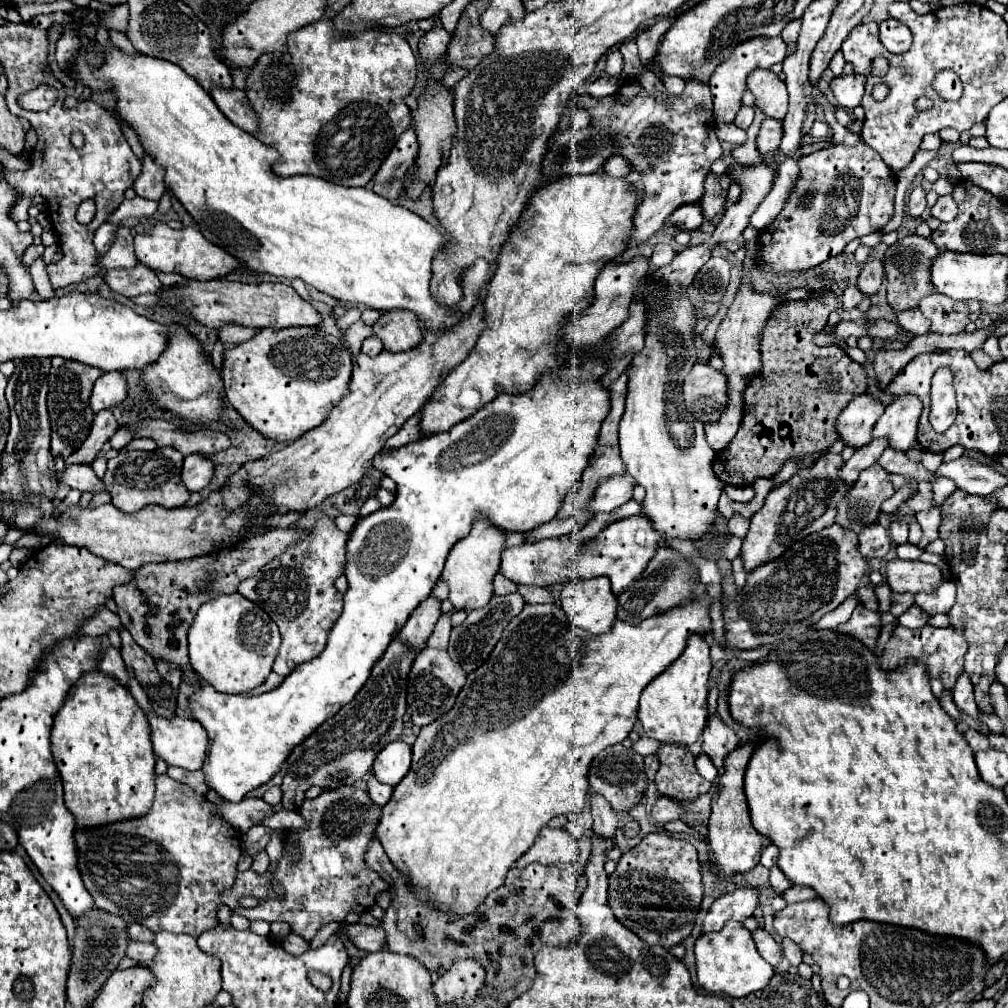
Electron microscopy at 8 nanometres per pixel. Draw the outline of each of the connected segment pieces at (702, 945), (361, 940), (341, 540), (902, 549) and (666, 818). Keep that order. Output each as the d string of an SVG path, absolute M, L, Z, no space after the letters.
M727 922L723 930L701 934L695 942L695 960L697 960L697 980L707 992L725 992L737 998L743 998L751 992L763 990L775 968L771 968L755 948L753 934L741 922Z
M353 924L353 926L347 926L343 928L349 938L353 940L353 944L365 952L371 952L371 950L381 950L385 948L387 944L387 934L383 930L383 926L367 926L367 924Z
M325 514L315 522L315 526L305 534L305 538L291 544L281 558L275 558L271 564L267 564L263 570L259 570L257 576L247 578L239 584L239 594L243 594L245 598L249 598L257 606L261 606L279 626L283 642L281 642L279 654L275 658L273 672L277 672L281 676L289 676L295 666L299 666L299 664L303 664L303 662L307 662L323 652L325 642L327 642L327 634L329 634L331 626L335 624L335 620L341 616L341 608L343 608L343 596L337 592L335 580L345 570L347 540L349 540L349 534L341 532L335 526L335 516Z
M903 544L903 546L897 546L897 558L903 558L903 560L919 560L923 554L921 548L917 548L915 544Z
M661 796L661 798L655 802L651 814L653 814L653 818L655 818L657 822L665 824L665 822L671 822L671 820L681 820L681 816L685 814L685 808L683 808L679 802L675 802L675 800L667 798L667 796Z

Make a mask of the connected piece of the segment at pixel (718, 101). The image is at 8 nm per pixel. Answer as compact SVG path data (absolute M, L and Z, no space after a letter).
M753 38L747 42L741 42L739 46L735 46L735 50L731 52L731 58L727 58L727 62L719 64L719 68L715 70L709 86L711 86L711 94L713 94L713 118L717 124L721 122L733 122L735 114L741 108L741 98L743 92L747 90L747 76L751 74L751 70L757 68L771 68L777 62L783 62L783 58L787 56L787 44L781 38Z

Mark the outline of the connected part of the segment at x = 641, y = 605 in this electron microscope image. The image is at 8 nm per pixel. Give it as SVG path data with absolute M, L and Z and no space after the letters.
M661 546L657 550L657 554L651 558L645 572L641 574L641 578L635 580L631 584L631 588L627 588L623 594L619 594L617 618L623 622L629 622L629 624L635 624L637 620L643 620L653 614L665 612L673 606L679 606L679 604L699 596L703 590L705 590L705 586L701 586L701 582L699 582L695 564L689 558L683 558L683 554L679 550Z

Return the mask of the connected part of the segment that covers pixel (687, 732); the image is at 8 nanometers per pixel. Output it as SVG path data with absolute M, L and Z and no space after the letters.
M691 636L683 654L669 666L647 690L641 694L639 722L643 732L661 742L661 744L677 744L691 746L699 740L703 728L707 726L707 692L709 692L709 642L701 636Z

